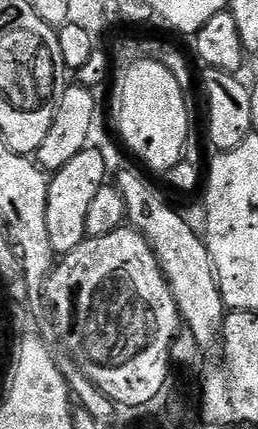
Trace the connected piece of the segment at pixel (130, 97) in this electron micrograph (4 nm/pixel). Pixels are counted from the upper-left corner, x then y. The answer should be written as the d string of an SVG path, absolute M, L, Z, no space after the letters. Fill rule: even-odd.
M140 60L127 68L130 69L123 74L108 109L113 131L136 159L143 160L151 168L151 173L165 174L180 162L186 149L186 139L192 135L190 112L186 109L188 97L182 93L180 82L176 82L165 64Z

